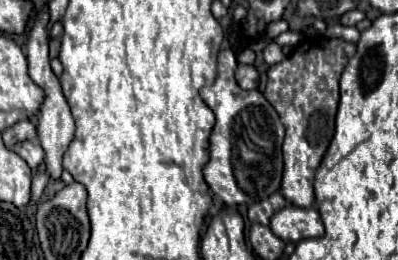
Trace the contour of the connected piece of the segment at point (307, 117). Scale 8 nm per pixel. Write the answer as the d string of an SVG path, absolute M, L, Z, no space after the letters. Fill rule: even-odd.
M307 38L301 46L295 48L291 56L273 64L267 72L267 88L265 98L275 106L287 134L283 142L283 180L281 180L281 196L299 208L311 208L315 202L315 170L319 168L331 140L335 134L335 114L339 104L339 76L347 64L347 58L355 54L355 44L347 44L339 38L313 40ZM325 82L325 90L317 84Z

